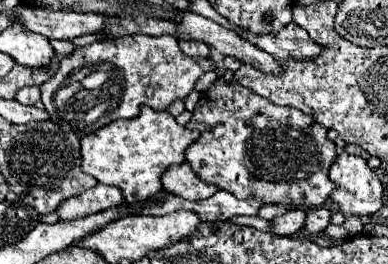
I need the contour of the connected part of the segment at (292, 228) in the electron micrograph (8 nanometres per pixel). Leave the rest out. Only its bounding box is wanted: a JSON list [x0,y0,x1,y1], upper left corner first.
[271,209,307,235]

